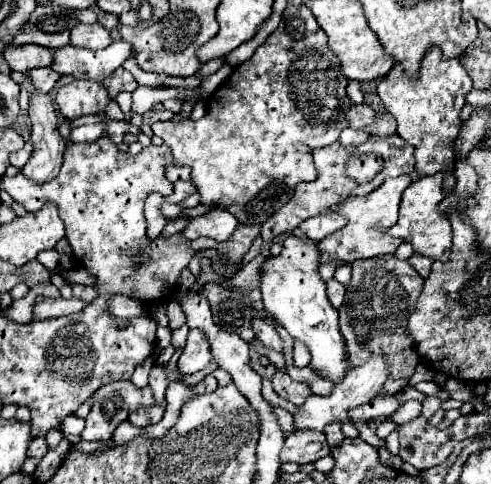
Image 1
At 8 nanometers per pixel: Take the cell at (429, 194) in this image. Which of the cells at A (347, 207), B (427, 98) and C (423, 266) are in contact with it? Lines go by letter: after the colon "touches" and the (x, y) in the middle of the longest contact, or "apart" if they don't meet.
A: touches (397, 215)
B: touches (442, 180)
C: touches (424, 255)

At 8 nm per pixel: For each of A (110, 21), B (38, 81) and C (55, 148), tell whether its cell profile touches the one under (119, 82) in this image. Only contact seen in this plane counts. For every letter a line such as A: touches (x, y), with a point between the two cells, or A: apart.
A: apart
B: apart
C: apart

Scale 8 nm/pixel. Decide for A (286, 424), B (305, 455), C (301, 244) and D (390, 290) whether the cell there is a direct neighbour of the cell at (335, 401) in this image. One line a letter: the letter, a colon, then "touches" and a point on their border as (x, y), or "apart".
A: touches (292, 422)
B: touches (309, 429)
C: touches (342, 378)
D: touches (369, 358)

